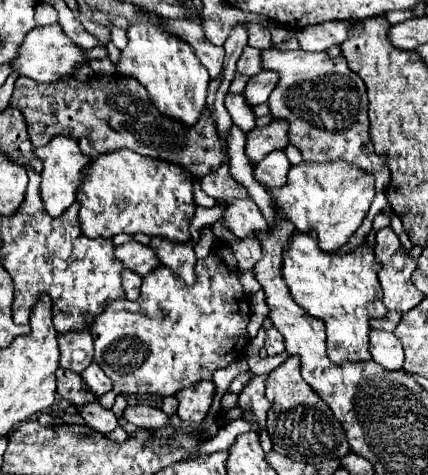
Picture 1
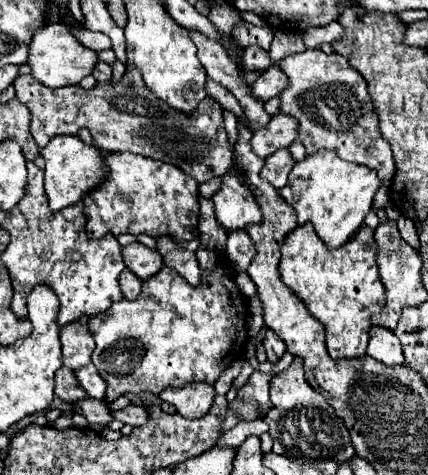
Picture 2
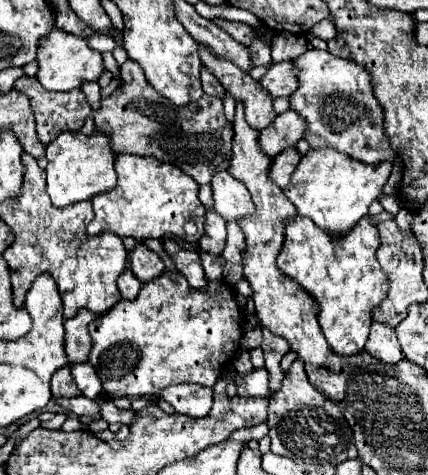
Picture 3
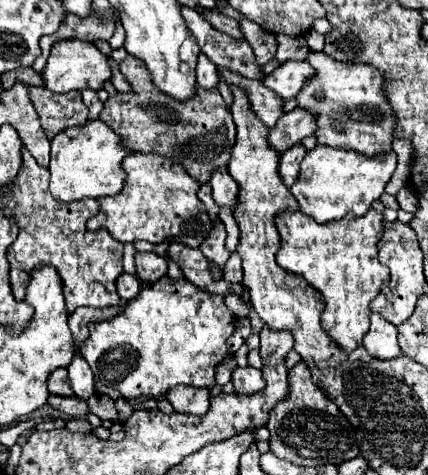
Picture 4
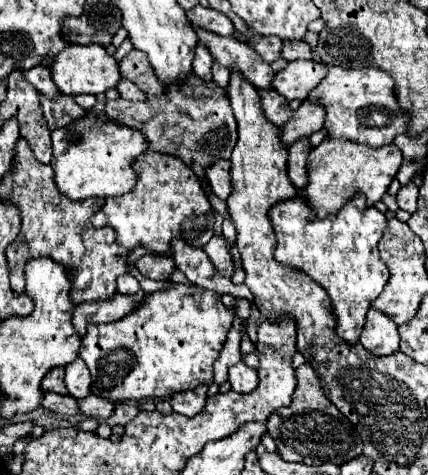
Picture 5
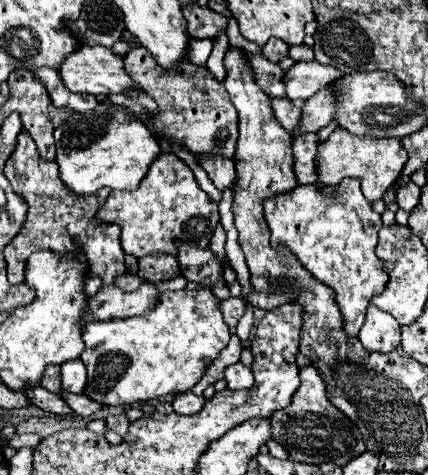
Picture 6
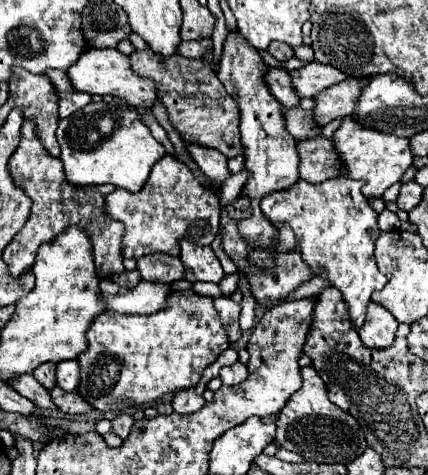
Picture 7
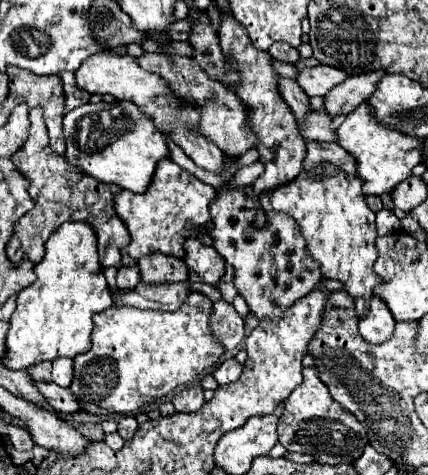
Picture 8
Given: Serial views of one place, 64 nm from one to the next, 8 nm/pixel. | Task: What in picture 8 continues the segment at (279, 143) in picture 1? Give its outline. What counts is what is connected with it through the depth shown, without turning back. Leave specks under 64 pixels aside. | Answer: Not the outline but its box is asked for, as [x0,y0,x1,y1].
[326,70,384,118]

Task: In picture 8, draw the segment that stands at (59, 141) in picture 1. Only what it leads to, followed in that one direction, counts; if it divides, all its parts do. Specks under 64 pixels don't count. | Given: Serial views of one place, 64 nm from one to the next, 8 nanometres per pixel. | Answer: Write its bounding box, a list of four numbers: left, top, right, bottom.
[64,102,170,194]

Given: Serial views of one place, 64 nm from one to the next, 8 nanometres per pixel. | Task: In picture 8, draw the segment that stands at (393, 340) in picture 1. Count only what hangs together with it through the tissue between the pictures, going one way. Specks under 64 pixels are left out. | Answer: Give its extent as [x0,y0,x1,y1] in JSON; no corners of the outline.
[360,296,394,344]

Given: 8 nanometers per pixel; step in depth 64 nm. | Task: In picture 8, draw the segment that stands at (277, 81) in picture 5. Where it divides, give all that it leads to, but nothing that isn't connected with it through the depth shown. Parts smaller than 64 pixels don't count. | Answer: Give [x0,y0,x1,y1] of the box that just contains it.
[296,66,348,96]

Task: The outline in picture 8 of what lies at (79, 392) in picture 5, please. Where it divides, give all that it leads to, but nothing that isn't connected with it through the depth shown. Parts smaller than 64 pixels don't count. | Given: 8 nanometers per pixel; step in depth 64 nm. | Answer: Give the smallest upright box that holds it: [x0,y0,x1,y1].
[52,360,72,388]

